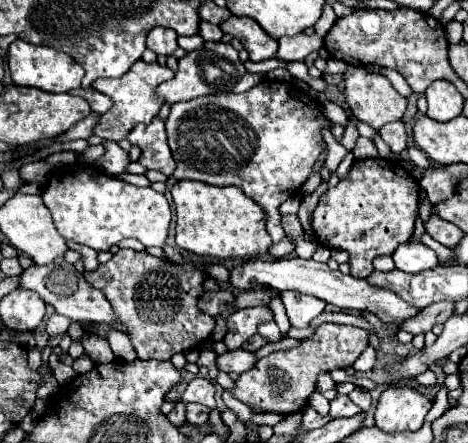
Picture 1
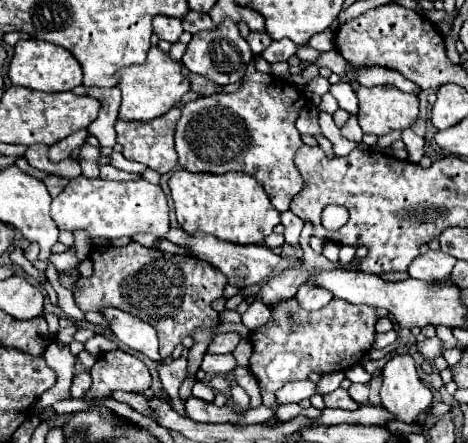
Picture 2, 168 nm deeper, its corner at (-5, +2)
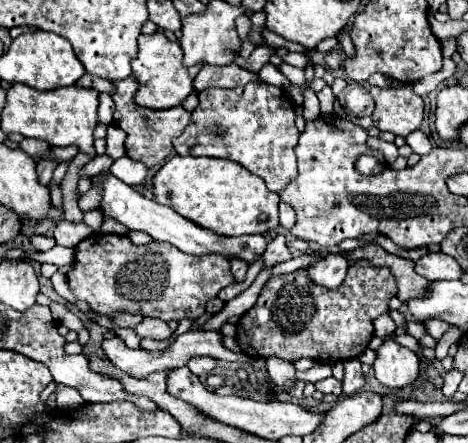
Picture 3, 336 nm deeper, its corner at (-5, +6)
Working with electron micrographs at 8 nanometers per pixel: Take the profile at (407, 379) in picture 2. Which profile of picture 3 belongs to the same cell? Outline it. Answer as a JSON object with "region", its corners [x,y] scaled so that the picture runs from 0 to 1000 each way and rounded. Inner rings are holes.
{"region":[[[825,767],[808,786],[808,808],[795,822],[803,853],[829,876],[880,871],[897,844],[893,826],[893,804],[842,767]]]}

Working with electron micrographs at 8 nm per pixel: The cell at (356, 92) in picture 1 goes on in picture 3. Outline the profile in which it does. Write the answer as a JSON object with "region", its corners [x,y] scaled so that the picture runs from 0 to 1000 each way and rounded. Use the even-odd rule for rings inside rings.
{"region":[[[795,194],[791,212],[803,230],[795,271],[808,293],[829,293],[846,307],[872,307],[897,289],[906,262],[906,230],[880,208],[876,194],[808,199]]]}

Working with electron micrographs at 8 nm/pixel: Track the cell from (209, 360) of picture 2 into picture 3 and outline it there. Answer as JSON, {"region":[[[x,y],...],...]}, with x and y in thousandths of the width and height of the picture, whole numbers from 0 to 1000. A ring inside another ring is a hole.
{"region":[[[432,804],[432,808],[410,808],[397,826],[419,844],[419,849],[444,849],[453,844],[453,835],[462,831],[462,817],[457,808],[444,808],[444,804]]]}

